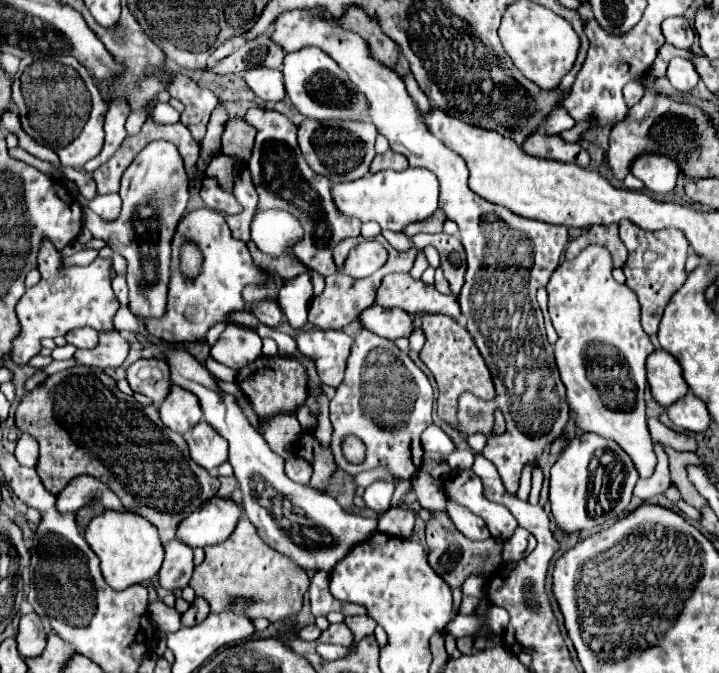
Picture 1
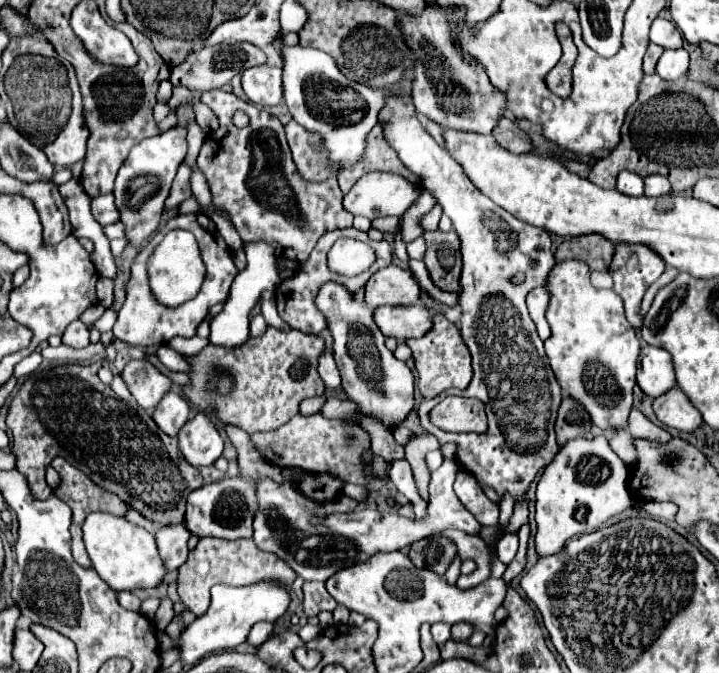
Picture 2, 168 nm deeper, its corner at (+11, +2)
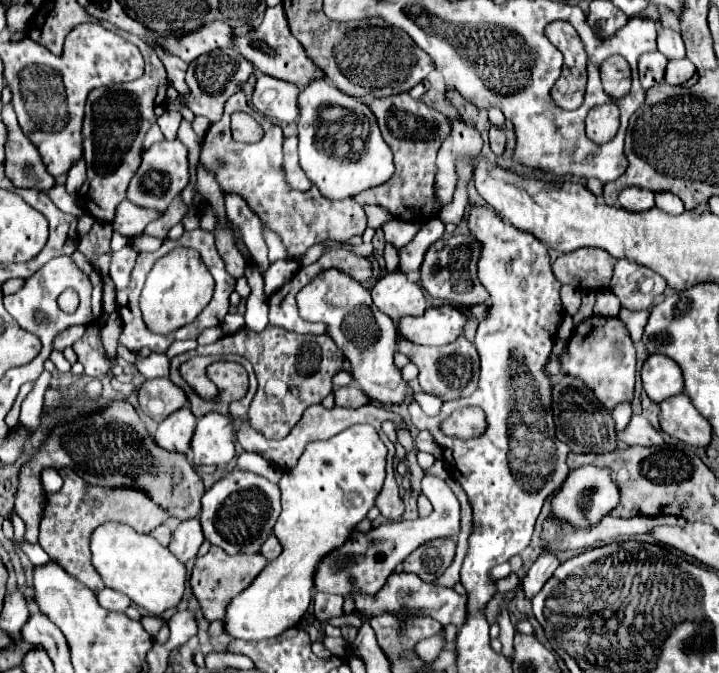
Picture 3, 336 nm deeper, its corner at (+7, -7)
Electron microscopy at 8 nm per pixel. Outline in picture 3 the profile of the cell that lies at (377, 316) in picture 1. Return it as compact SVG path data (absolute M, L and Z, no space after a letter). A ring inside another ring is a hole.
M453 304L429 306L423 316L403 316L399 336L421 346L445 346L461 336L467 318Z

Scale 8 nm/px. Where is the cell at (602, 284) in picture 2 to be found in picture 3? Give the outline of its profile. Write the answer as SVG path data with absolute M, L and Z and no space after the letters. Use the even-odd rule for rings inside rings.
M609 288L597 292L597 302L595 302L593 314L601 314L601 316L617 316L619 310L621 310L621 304L619 304L617 296L615 296Z

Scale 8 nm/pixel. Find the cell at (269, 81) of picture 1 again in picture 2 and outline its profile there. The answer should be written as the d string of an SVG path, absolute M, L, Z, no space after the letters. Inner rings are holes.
M259 65L243 73L243 89L249 101L261 107L273 107L283 101L283 69Z

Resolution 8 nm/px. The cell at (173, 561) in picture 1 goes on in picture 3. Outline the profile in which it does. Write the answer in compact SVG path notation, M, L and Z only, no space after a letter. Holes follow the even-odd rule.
M191 518L191 520L185 520L177 526L177 530L173 532L171 536L171 542L169 542L169 550L171 554L175 554L177 560L181 560L183 564L187 564L187 560L195 558L197 556L197 550L199 546L203 544L203 532L201 532L201 526L199 526L199 520L197 518Z

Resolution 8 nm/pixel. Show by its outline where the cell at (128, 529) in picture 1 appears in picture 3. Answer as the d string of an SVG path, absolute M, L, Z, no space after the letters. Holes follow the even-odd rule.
M107 522L93 530L91 554L93 566L103 578L105 586L127 594L133 604L147 610L149 614L159 616L179 604L185 590L185 566L155 538L139 534L131 526Z

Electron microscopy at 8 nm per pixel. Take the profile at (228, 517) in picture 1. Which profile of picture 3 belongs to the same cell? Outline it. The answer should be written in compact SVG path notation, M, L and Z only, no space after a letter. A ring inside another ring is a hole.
M229 472L225 478L215 482L211 490L205 492L201 500L201 528L205 538L223 548L227 554L237 552L257 552L261 544L273 534L273 526L279 518L279 488L267 478L251 472Z

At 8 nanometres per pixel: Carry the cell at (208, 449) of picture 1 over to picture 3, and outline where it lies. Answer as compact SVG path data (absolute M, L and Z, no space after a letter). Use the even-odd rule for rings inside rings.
M209 412L205 414L195 428L193 442L193 464L227 464L235 456L235 430L227 416Z

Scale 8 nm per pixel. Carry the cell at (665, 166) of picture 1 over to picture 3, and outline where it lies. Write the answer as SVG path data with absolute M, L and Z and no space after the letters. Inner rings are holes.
M655 192L655 206L669 214L683 214L683 202L673 192Z

